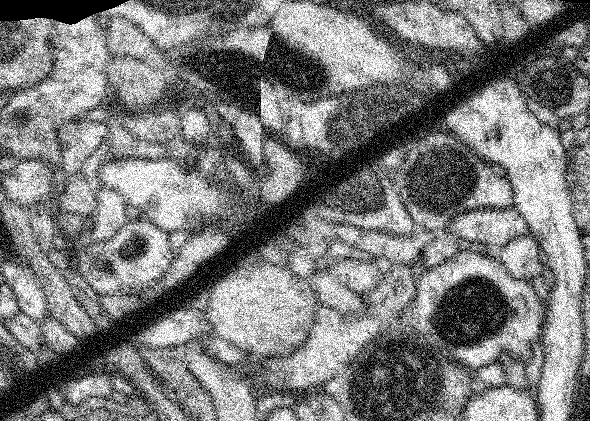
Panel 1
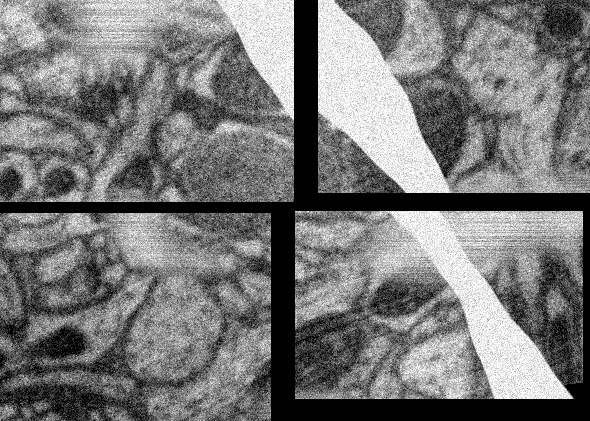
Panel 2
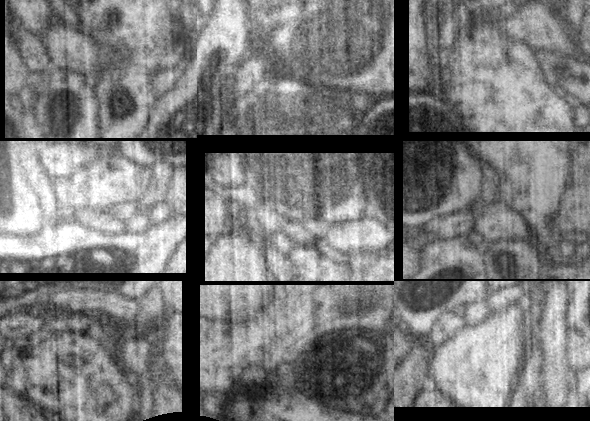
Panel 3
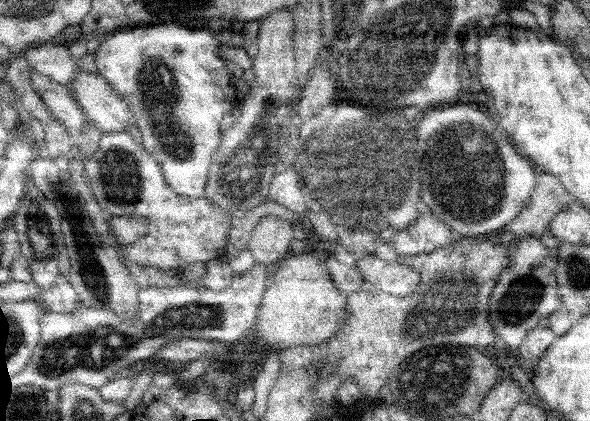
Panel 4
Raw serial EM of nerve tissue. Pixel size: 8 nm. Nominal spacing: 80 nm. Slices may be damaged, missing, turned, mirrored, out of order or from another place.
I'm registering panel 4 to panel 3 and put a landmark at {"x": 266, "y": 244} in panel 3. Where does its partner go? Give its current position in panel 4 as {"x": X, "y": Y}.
{"x": 335, "y": 262}

